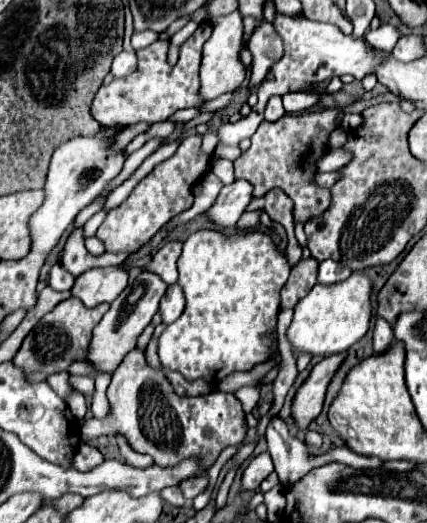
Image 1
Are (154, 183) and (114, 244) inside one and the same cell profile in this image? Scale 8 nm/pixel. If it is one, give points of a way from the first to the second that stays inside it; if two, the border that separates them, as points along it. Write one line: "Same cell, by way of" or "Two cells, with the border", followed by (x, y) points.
Same cell, by way of (153, 183)

